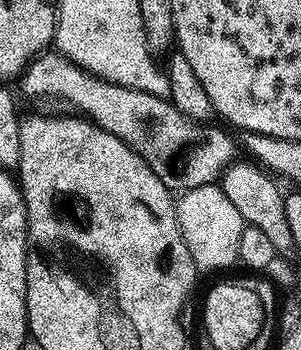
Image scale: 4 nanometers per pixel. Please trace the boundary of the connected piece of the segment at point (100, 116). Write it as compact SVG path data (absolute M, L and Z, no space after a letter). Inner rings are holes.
M42 51L30 60L29 64L25 66L23 72L20 74L19 82L21 81L21 93L29 101L58 101L61 105L66 105L66 110L72 111L74 114L80 115L90 121L94 121L99 127L103 127L103 131L107 131L111 135L115 135L115 139L123 139L123 143L127 143L127 147L131 147L136 153L139 154L143 160L151 167L151 171L155 171L155 175L159 175L159 179L163 179L163 183L170 191L184 191L186 189L194 189L195 187L203 187L204 185L214 184L220 178L223 170L234 160L233 145L235 149L235 141L228 137L223 130L220 129L220 124L213 125L214 123L202 123L193 121L187 115L183 115L183 111L179 111L174 107L173 102L166 99L164 96L156 97L153 93L148 93L145 87L140 89L132 89L131 87L123 87L116 85L110 81L104 81L89 73L85 69L81 69L76 62L72 61L70 57L65 57L60 51Z

